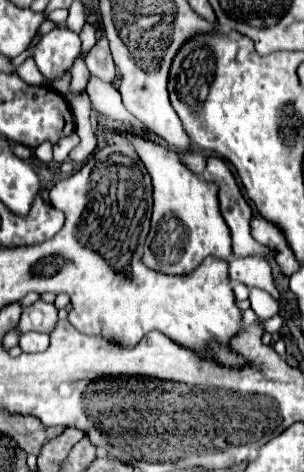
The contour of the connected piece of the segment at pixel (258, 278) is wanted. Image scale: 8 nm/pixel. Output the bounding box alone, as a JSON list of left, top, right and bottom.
[228,258,282,302]

